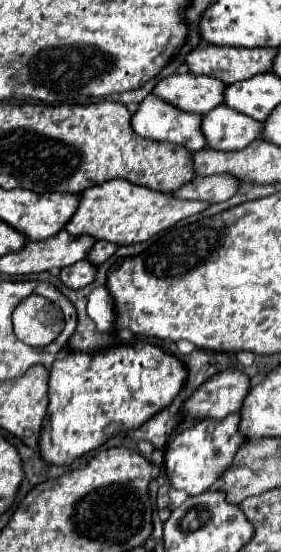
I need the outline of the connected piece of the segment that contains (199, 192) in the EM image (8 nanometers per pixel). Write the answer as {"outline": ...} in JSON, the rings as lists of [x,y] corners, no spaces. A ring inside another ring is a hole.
{"outline":[[[215,174],[215,178],[193,178],[191,182],[183,184],[175,196],[187,200],[205,200],[205,202],[223,202],[237,194],[241,182],[231,178],[231,174]]]}

